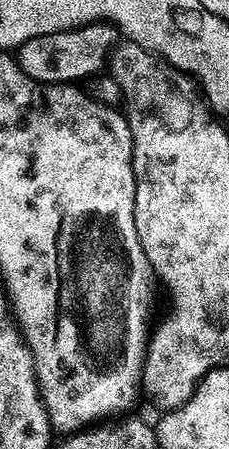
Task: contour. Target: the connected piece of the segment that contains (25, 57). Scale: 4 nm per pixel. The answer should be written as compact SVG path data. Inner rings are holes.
M90 22L77 30L64 30L51 36L35 36L22 46L16 47L17 63L36 82L56 82L58 84L81 84L106 69L111 55L118 45L119 34L112 25ZM118 37L118 38L117 38ZM85 78L85 79L84 79Z

